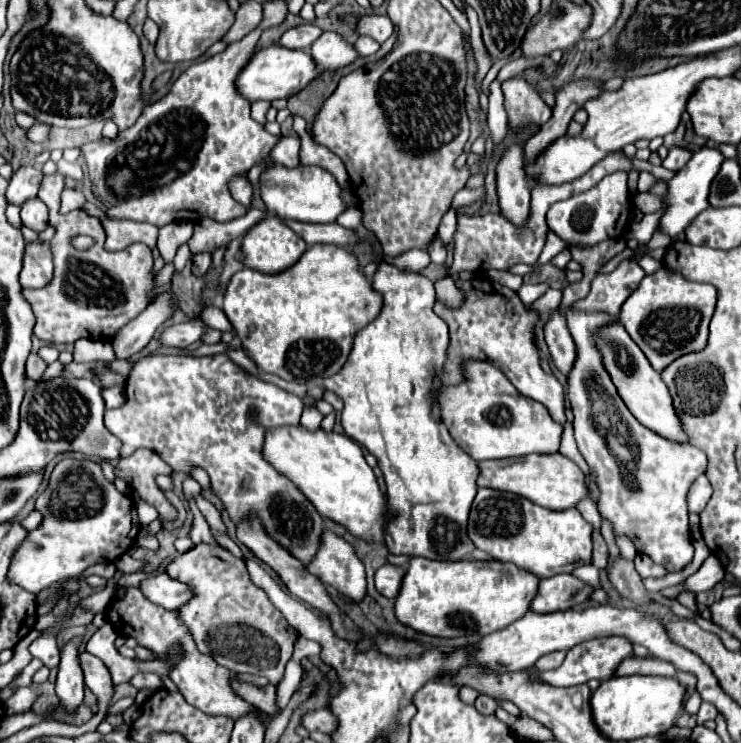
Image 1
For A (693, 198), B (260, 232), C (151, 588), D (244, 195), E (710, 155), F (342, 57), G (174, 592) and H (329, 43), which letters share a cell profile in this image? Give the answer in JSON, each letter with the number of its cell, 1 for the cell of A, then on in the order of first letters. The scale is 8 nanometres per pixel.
{"A":1,"B":2,"C":3,"D":4,"E":1,"F":5,"G":3,"H":5}

